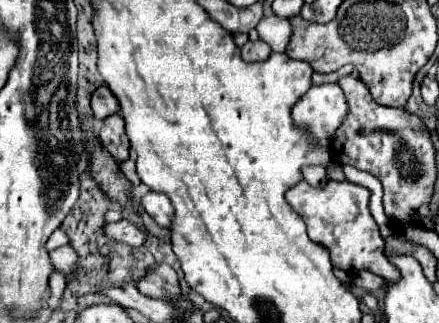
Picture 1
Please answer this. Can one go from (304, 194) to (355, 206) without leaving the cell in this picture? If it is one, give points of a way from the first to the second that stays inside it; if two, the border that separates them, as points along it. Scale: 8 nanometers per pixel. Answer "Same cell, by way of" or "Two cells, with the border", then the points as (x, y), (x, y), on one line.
Same cell, by way of (330, 204)

